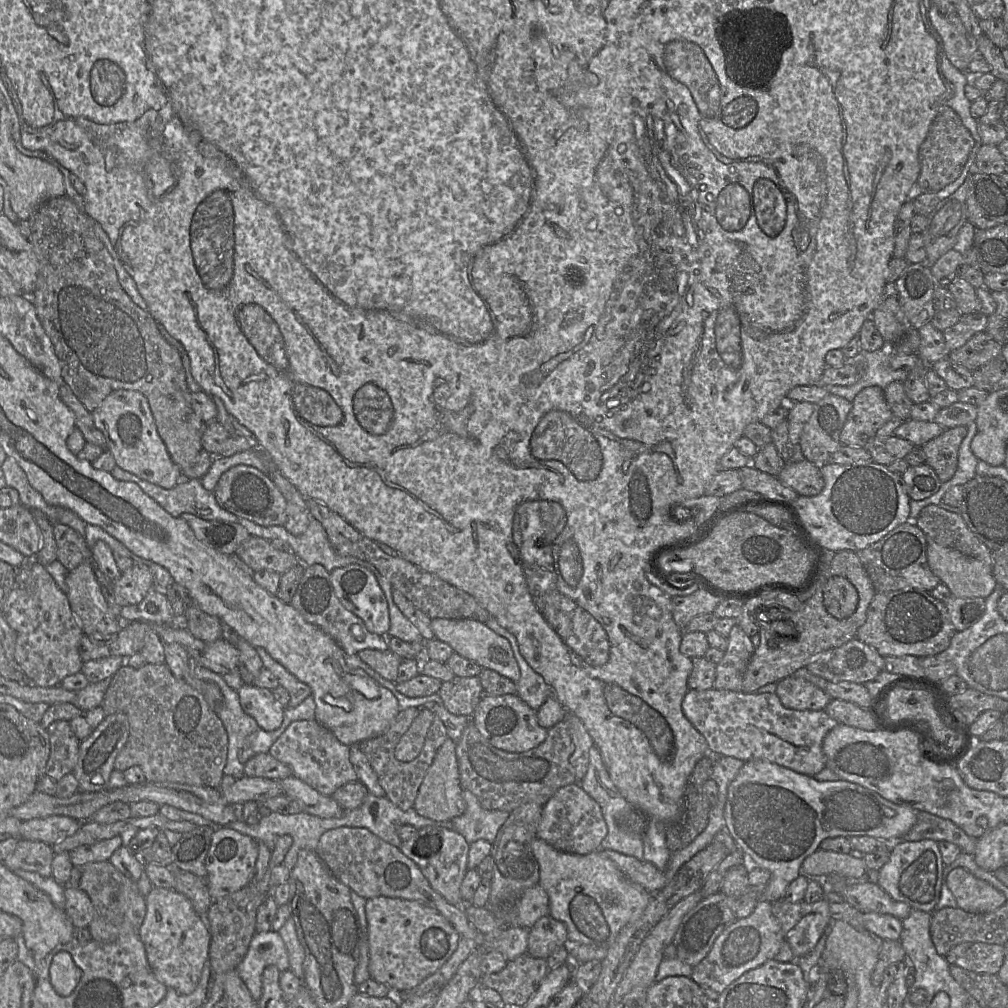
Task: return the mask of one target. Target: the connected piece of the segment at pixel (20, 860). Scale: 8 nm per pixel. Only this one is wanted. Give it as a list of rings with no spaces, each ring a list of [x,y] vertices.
[[[20,838],[14,851],[2,862],[11,871],[21,869],[50,877],[53,857],[51,845]]]

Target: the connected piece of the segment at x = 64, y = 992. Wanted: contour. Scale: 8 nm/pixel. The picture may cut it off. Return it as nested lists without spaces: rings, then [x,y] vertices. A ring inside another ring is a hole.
[[[62,951],[53,957],[49,974],[55,992],[60,996],[68,996],[77,986],[82,970],[77,967],[69,953]]]

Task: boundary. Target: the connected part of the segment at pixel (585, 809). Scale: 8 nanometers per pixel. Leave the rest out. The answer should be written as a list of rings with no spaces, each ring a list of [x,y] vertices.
[[[570,784],[560,788],[543,806],[537,838],[558,851],[587,855],[600,849],[607,826],[600,806],[580,787]]]

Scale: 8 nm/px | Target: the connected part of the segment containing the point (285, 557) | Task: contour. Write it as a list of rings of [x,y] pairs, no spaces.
[[[251,535],[235,553],[253,571],[270,570],[283,574],[301,562],[292,551],[276,550],[270,541]]]

